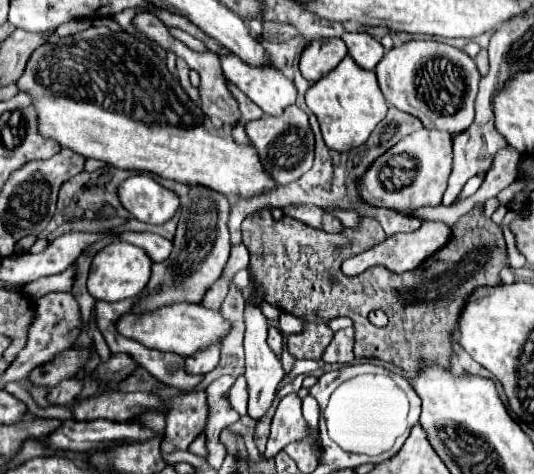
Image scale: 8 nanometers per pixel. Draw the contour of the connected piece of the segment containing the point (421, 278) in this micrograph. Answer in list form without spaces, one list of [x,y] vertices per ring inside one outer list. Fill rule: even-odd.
[[[475,207],[469,215],[463,215],[453,225],[453,237],[445,245],[445,263],[423,263],[415,271],[407,273],[391,273],[387,267],[369,267],[365,273],[357,277],[347,277],[341,273],[341,263],[375,243],[383,241],[385,233],[381,225],[373,219],[363,219],[357,229],[343,229],[341,233],[327,233],[323,229],[315,229],[305,225],[299,219],[283,215],[281,219],[273,219],[267,209],[255,211],[243,221],[243,245],[251,251],[251,269],[257,281],[265,287],[267,303],[273,307],[291,313],[303,321],[303,331],[297,335],[289,335],[287,351],[295,359],[321,359],[333,331],[327,327],[327,321],[339,315],[347,315],[355,327],[355,357],[375,357],[381,361],[389,361],[401,367],[407,373],[417,373],[423,361],[439,363],[441,367],[449,367],[451,363],[451,337],[449,333],[457,325],[457,317],[471,295],[471,291],[479,285],[497,285],[499,271],[507,265],[507,251],[503,233],[499,225],[481,215],[481,207]],[[485,239],[498,239],[494,245],[485,245]],[[373,309],[383,309],[389,317],[387,327],[375,327],[367,315]]]

